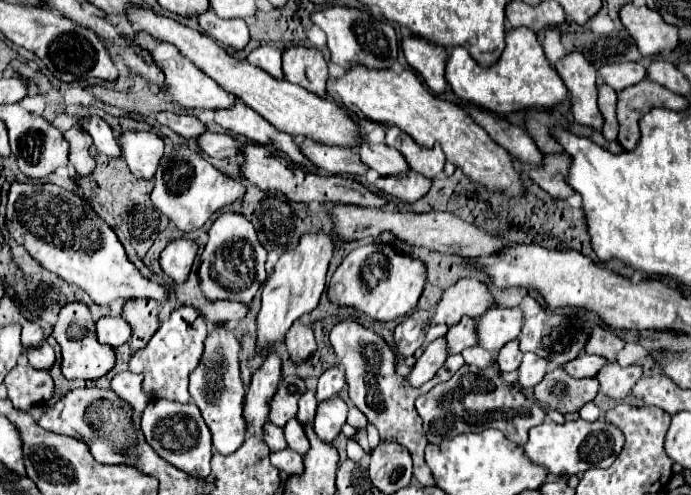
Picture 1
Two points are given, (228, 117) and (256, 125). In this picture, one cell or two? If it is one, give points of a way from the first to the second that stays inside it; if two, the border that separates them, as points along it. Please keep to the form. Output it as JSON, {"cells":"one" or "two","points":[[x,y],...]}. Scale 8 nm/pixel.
{"cells":"one","points":[[241,124]]}

